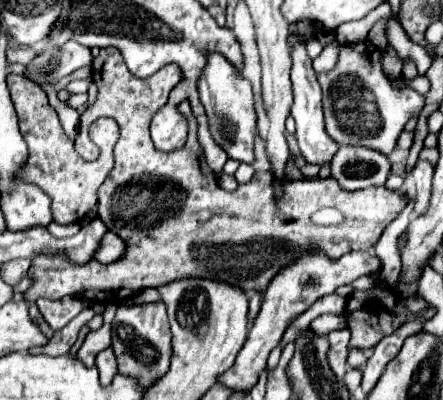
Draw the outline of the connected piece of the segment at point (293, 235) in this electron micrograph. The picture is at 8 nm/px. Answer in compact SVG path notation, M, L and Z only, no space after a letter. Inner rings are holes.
M102 48L92 62L92 80L98 86L98 96L80 116L74 147L82 158L94 161L100 151L88 140L90 124L102 116L120 124L122 138L114 148L114 168L98 190L98 216L124 240L126 250L110 264L96 260L72 264L62 252L36 256L28 270L32 284L24 292L26 304L34 304L38 298L60 300L64 296L82 296L86 302L118 302L144 288L156 288L188 276L224 280L244 290L262 290L298 250L316 246L332 260L352 250L368 250L378 242L386 224L406 206L408 198L400 192L384 186L348 192L332 176L298 182L288 180L284 196L276 200L270 186L272 174L255 172L248 184L228 194L218 186L216 174L202 166L196 120L188 102L186 106L178 106L178 112L188 122L186 144L172 152L154 148L150 122L166 106L170 90L182 80L176 64L166 64L148 78L136 78L116 48ZM170 206L172 210L168 210Z

